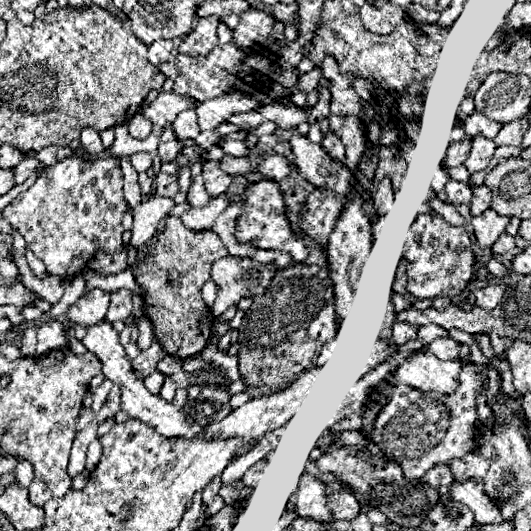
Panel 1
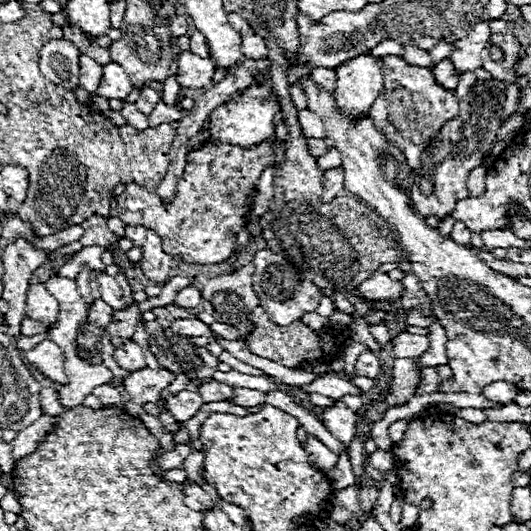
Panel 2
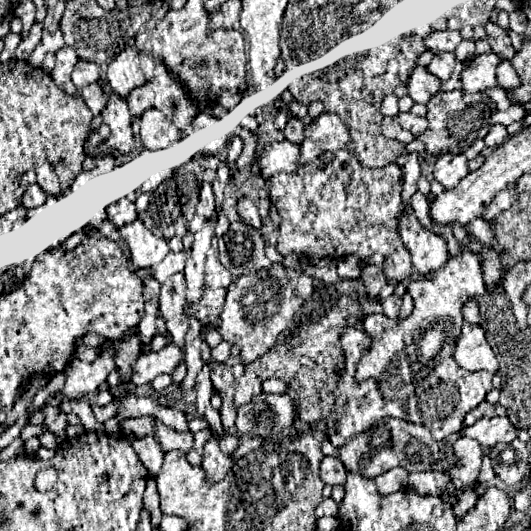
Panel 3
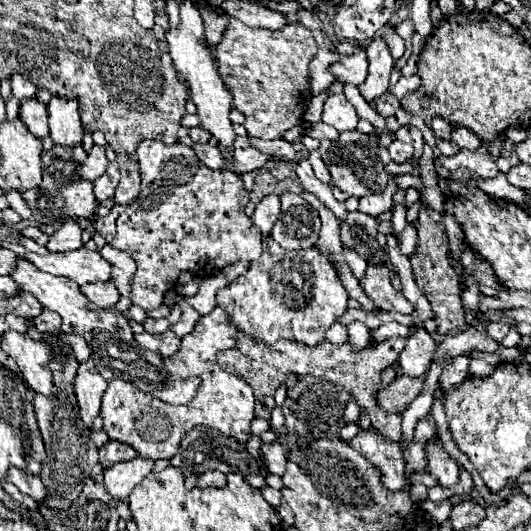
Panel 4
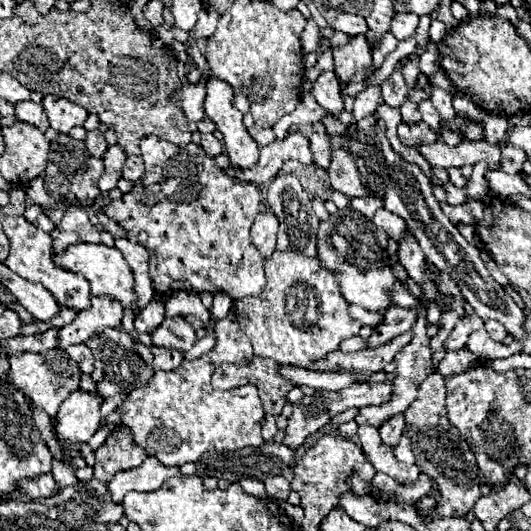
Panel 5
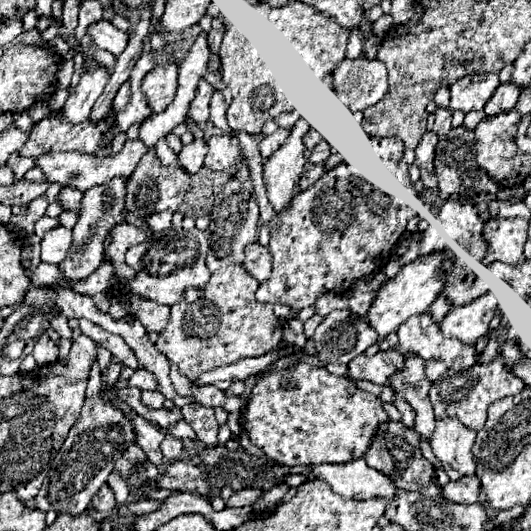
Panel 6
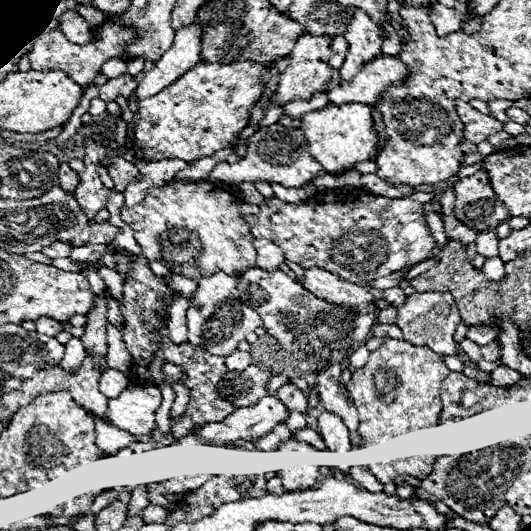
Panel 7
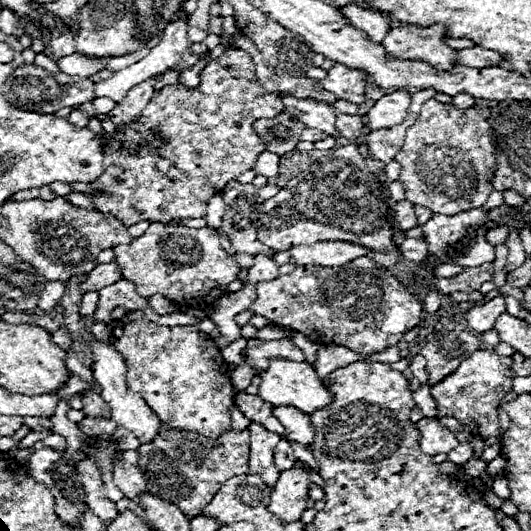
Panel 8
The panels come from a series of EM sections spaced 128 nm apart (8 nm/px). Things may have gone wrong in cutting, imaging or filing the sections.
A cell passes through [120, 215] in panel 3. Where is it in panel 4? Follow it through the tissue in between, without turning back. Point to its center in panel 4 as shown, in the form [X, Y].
[399, 153]

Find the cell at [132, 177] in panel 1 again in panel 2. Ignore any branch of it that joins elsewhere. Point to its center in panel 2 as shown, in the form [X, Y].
[244, 396]

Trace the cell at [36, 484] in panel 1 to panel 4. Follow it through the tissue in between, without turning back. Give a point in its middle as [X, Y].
[467, 514]

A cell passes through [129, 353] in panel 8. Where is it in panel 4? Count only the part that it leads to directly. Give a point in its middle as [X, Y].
[224, 404]

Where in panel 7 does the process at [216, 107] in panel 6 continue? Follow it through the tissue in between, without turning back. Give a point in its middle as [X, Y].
[365, 478]

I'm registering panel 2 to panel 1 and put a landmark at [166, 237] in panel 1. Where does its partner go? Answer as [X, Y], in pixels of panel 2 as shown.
[258, 360]

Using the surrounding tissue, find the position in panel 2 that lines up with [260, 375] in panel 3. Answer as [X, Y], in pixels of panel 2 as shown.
[357, 298]

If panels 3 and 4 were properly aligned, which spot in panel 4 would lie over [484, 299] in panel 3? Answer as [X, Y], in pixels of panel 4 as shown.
[66, 334]

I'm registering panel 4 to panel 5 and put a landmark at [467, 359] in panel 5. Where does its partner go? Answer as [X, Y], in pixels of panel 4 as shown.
[468, 366]

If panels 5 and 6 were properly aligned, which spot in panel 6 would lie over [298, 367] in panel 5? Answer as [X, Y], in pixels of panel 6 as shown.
[215, 369]

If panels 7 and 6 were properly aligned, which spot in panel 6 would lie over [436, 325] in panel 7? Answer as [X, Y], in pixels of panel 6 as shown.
[363, 71]

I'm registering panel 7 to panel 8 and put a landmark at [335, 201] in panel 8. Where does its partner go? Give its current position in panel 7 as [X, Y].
[312, 327]

